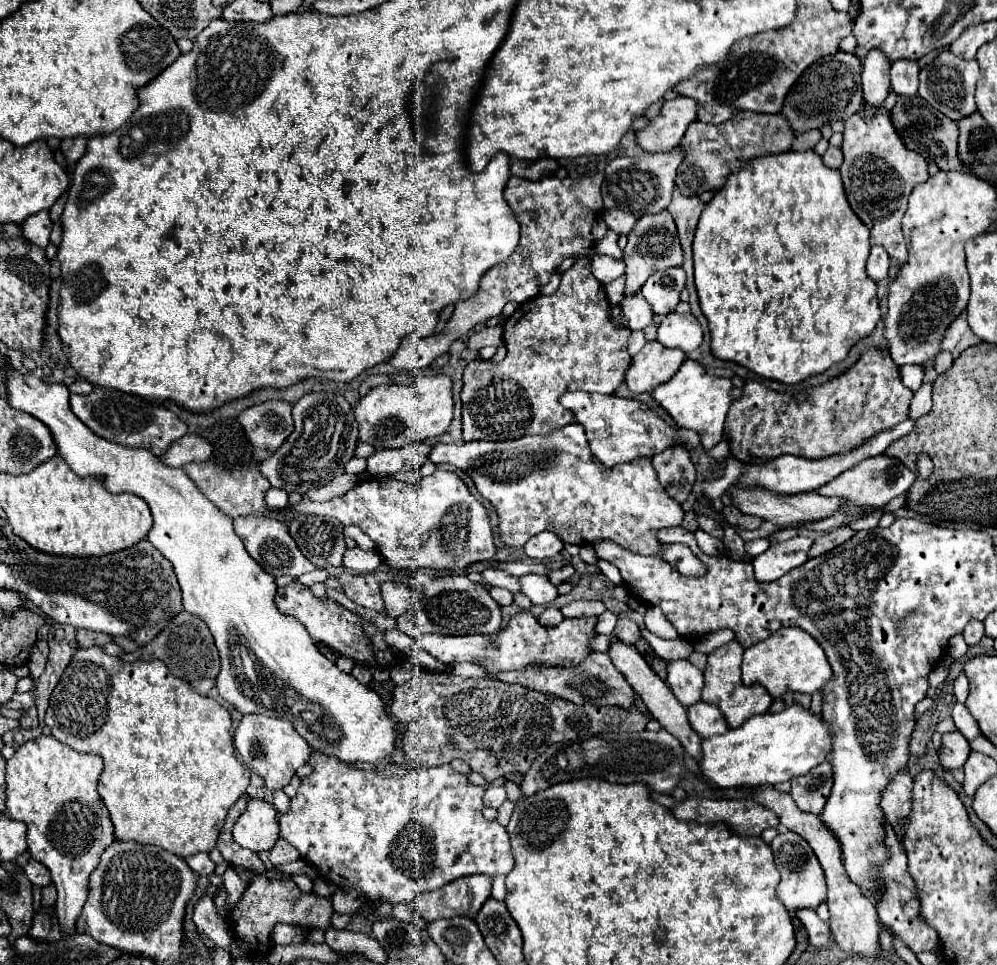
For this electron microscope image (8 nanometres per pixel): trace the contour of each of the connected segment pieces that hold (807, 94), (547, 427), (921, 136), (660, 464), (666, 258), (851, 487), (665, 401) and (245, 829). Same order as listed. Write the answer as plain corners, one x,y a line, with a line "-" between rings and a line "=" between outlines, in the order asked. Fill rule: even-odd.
837,52
831,56
823,56
799,76
799,80
785,96
781,116
785,116
795,134
801,134
811,128
833,124
837,120
847,120
861,108
865,108
861,88
861,60
855,54
=
579,258
567,272
563,272
561,276
561,284
557,288
555,294
551,296
535,296
533,300
527,300
525,304
519,304
519,308
505,320
503,324
503,342
507,346
507,356
503,362
493,364
487,360
473,360
465,366
463,370
463,392
461,392
461,400
463,400
463,440
471,442
471,440
517,440
523,436
547,436
553,430
573,422
573,412
565,410
559,404
559,396
567,390
591,390
591,392
601,392
601,394
613,394
619,384
625,380
625,370
629,368
631,356
627,352
627,338
629,338
629,330
627,328
615,328
609,322
609,302
605,300
605,290
603,284
599,280
595,280
593,272
591,272
591,262
589,258
=
897,96
897,104
891,108
889,118
893,122
893,128
897,130
899,138
909,150
917,150
923,156
929,156
929,162
935,162
941,170
959,170
969,172
969,168
963,164
957,152
957,138
959,128
957,122
947,118
945,114
937,112
931,104
921,100
921,96
-
927,150
927,154
925,154
=
669,446
665,452
653,456
653,468
657,470
659,482
671,498
685,502
695,482
695,466
685,448
=
669,212
641,216
627,238
629,238
629,242
627,242
625,250
623,250
625,264
627,264
627,270
625,270
625,276
627,276
625,296
637,294
641,290
641,286
647,282
647,278
653,272
665,270
665,268
671,268
671,266
681,266
683,264
683,250
681,250
681,244
679,244
679,236
677,236
675,222
669,216
=
881,454
881,456
873,456
873,458
867,458
867,460
859,462
857,466
839,474
829,484
821,486
817,492
821,496
841,496
841,498
845,498
853,504
865,506
865,508
879,508
879,506
887,504
889,500
893,500
895,496
905,494
911,488
913,482
915,482
915,472
913,470
909,470
901,460
=
685,360
679,372
669,382
657,386
651,394
657,400
657,404
671,414
671,418
677,422
679,428
695,430
701,436
701,446
713,448
723,438
723,422
733,402
731,390
733,390
733,382
729,378
713,376
699,362
=
249,800
247,810
233,826
233,840
251,852
271,852
279,838
277,812
265,800

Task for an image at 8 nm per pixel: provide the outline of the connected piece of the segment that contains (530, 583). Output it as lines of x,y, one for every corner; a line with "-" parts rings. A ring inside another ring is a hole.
527,574
519,578
519,584
521,584
521,592
529,596
533,604
549,604
557,598
557,588
545,576

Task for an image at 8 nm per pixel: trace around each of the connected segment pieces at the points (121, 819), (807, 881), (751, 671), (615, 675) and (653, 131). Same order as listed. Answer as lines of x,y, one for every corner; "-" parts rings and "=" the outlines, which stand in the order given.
93,646
93,648
79,648
75,652
75,656
71,658
69,666
65,668
63,676
59,678
53,694
51,694
51,702
45,714
45,724
51,728
51,734
61,740
63,744
71,746
73,750
79,752
95,752
99,756
103,756
105,768
103,768
103,776
99,778
99,794
105,802
105,806
109,808
111,814
111,822
115,824
115,836
119,840
135,840
141,844
153,844
159,846
167,852
173,852
177,856
191,856
197,852
211,852
215,848
217,836
223,828
225,816
229,812
229,808
245,794
247,786
249,786
249,768
245,764
241,764
237,760
235,754
235,746
233,746
233,736
231,736
231,714
227,708
223,708
219,702
215,702
209,696
201,696
193,690
193,686
187,680
181,680
177,676
173,676
165,664
161,664
161,660
151,660
151,662
123,662
121,658
113,658
107,652
103,652
101,646
=
785,832
785,834
779,834
771,842
771,850
773,850
773,856
775,856
775,866
781,874
781,882
775,888
777,900
781,900
781,904
789,912
797,912
797,910
803,910
803,908
817,910
817,906
821,902
825,902
827,886
825,886
823,868
821,868
817,856
813,854
813,850
809,848
809,844
801,836
797,836
795,832
=
797,626
781,628
767,640
747,648
743,654
741,670
745,684
759,682
769,690
773,698
779,698
781,694
785,694
785,690
813,694
831,680
831,668
823,648
817,644
817,640
813,640
813,636
=
601,652
589,654
589,660
585,660
585,664
581,664
579,668
525,668
525,672
503,672
499,680
507,684
521,684
529,690
559,696
575,704
631,708
635,696
635,690
629,686
625,676
617,668
613,668
611,658
=
681,94
671,100
665,100
661,114
649,120
649,126
637,134
639,146
651,154
669,152
681,142
687,126
695,122
697,110
699,104
693,98

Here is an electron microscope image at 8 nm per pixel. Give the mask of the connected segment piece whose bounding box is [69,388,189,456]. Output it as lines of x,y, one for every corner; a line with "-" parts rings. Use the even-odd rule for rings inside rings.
95,388
91,394
71,394
69,396
73,414
97,436
105,438
107,428
113,430
113,442
127,446
127,448
149,448
155,456
163,456
169,446
179,440
183,434
189,432
189,426
179,420
177,414
173,414
169,408
161,404
153,404
145,398
131,396
119,390
105,390

